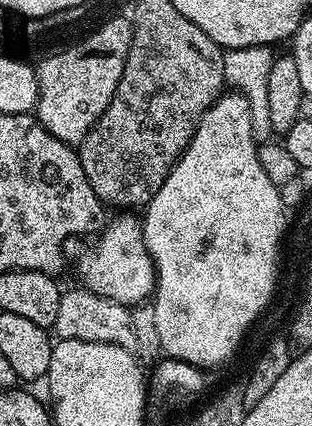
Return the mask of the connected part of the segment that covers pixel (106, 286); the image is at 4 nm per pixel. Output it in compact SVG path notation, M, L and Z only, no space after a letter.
M120 214L116 221L99 233L100 241L92 252L88 264L80 268L84 275L83 287L94 294L110 298L119 304L135 306L143 304L153 295L156 287L156 268L152 265L152 256L144 245L144 225L135 215Z

